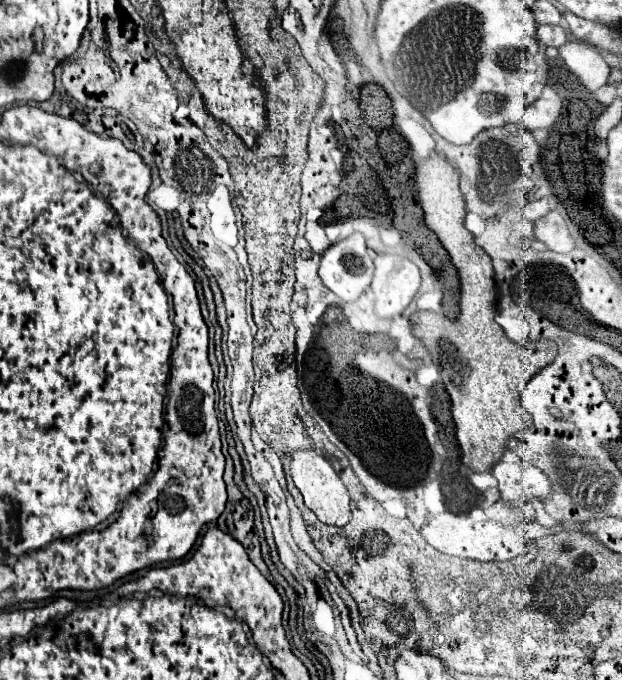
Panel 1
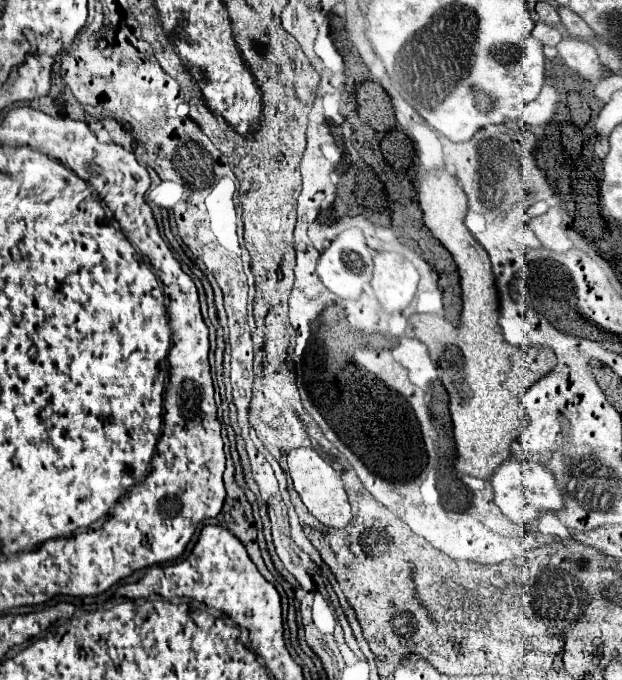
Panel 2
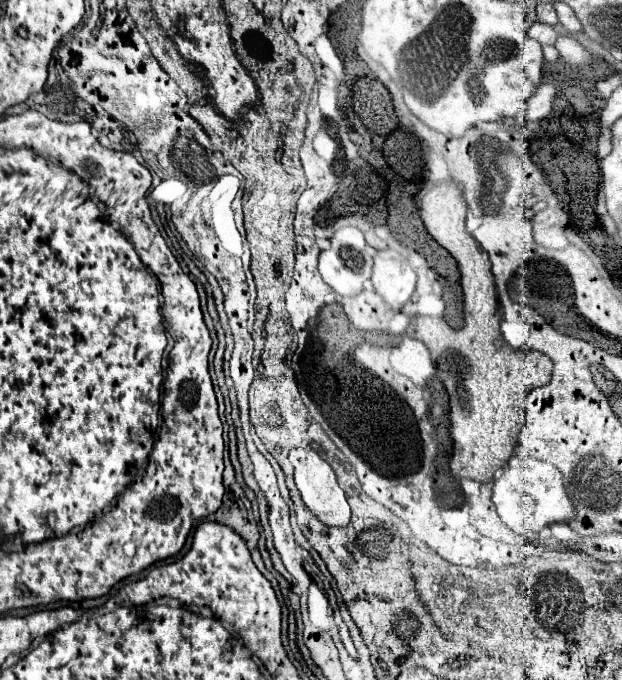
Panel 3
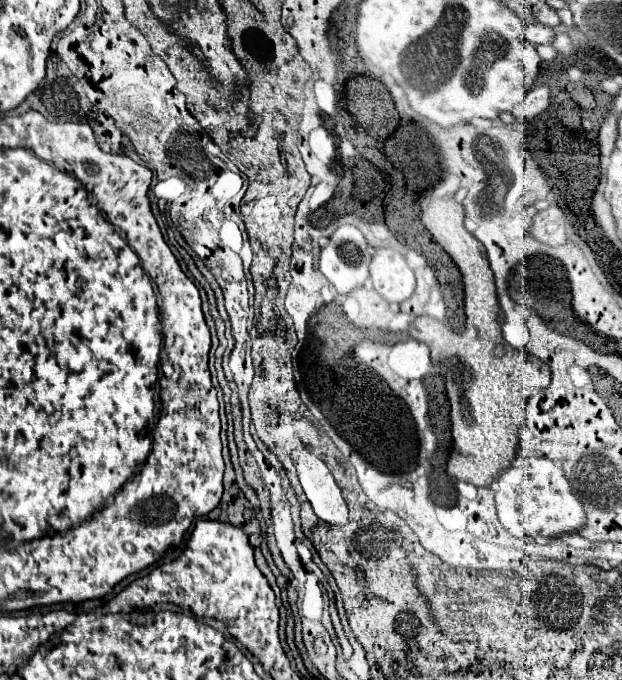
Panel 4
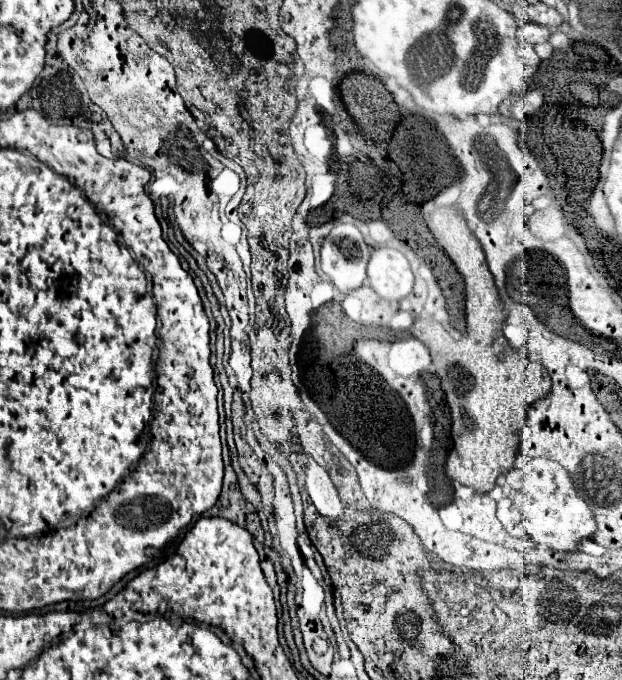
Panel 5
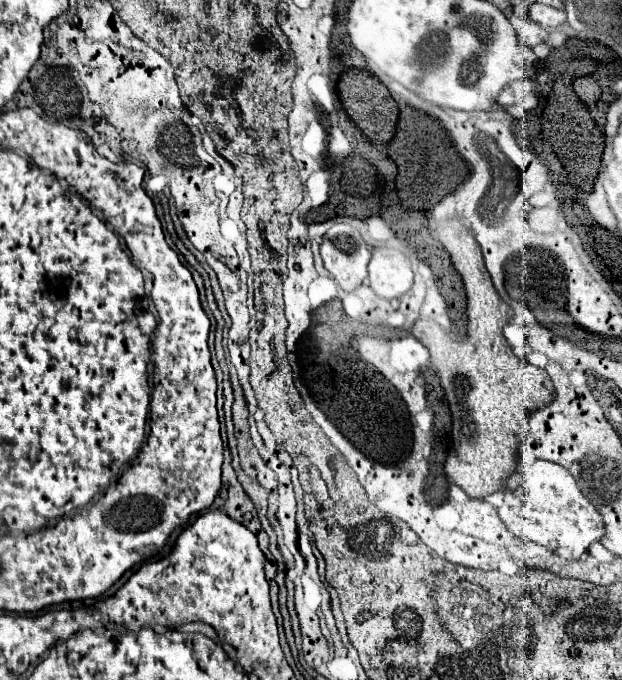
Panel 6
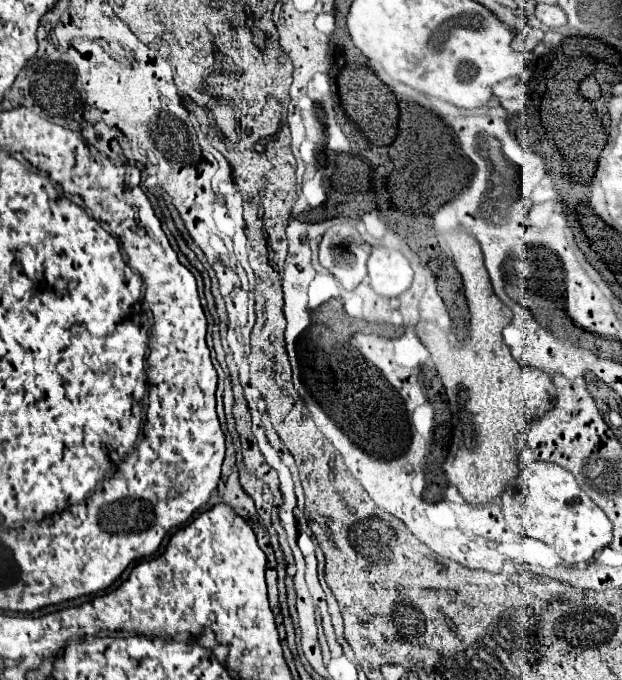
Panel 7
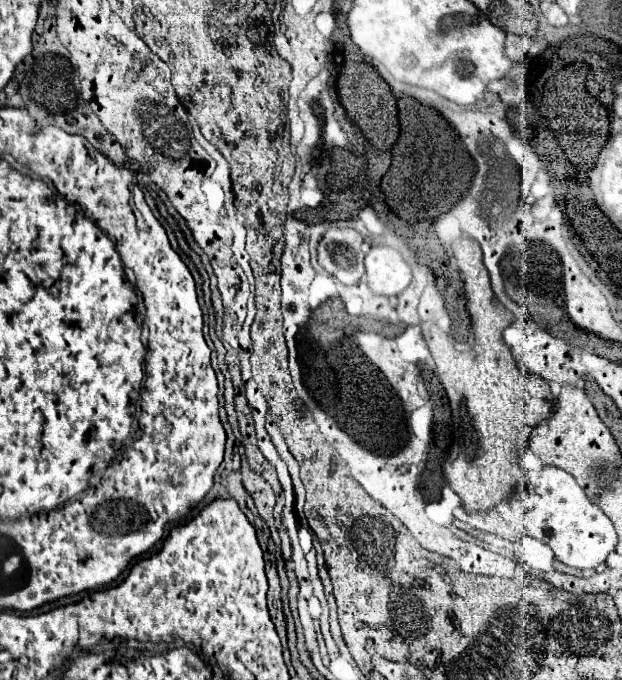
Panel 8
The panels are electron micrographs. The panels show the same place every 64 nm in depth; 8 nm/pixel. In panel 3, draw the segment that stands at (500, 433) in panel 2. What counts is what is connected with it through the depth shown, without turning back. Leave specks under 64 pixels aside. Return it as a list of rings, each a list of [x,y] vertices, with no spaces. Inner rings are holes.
[[[440,184],[434,188],[428,186],[416,194],[416,202],[428,234],[452,254],[462,274],[464,326],[460,328],[460,356],[432,356],[432,362],[436,364],[436,370],[438,370],[438,378],[444,380],[444,386],[450,396],[450,434],[454,440],[450,472],[456,478],[470,478],[480,484],[486,484],[492,480],[494,472],[502,468],[514,454],[514,444],[518,440],[520,428],[524,426],[524,398],[534,388],[548,384],[552,374],[552,362],[540,352],[516,350],[510,344],[506,344],[506,340],[502,338],[498,296],[494,286],[494,274],[490,270],[490,260],[488,260],[488,254],[480,250],[480,244],[466,230],[464,198],[460,196],[458,186],[456,184]]]

